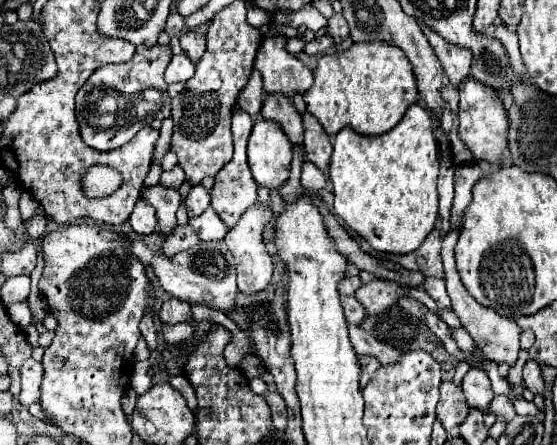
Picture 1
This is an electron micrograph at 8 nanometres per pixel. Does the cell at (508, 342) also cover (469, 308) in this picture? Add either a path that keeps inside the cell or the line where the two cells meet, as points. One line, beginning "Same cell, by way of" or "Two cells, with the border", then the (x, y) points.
Same cell, by way of (485, 331)

